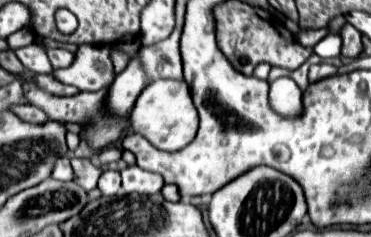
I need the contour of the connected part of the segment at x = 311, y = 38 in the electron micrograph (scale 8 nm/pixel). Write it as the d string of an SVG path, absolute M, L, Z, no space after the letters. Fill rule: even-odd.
M286 21L286 25L288 25L288 29L294 33L296 41L298 41L300 45L304 45L304 47L314 47L314 45L316 45L324 35L328 35L328 33L330 33L328 29L318 29L318 31L300 29L300 25L298 25L298 23L294 23L294 21Z

